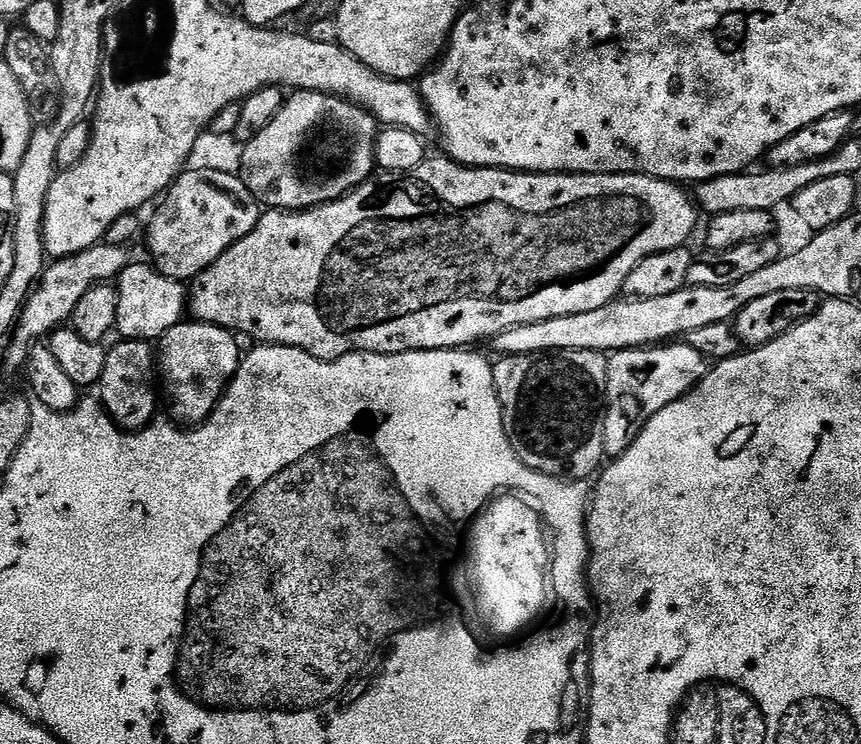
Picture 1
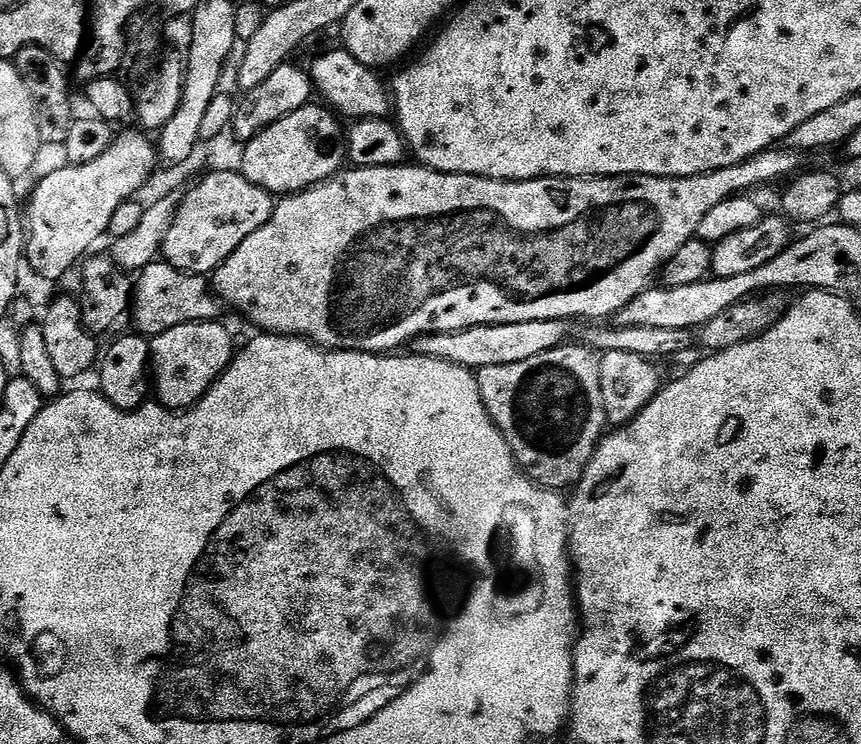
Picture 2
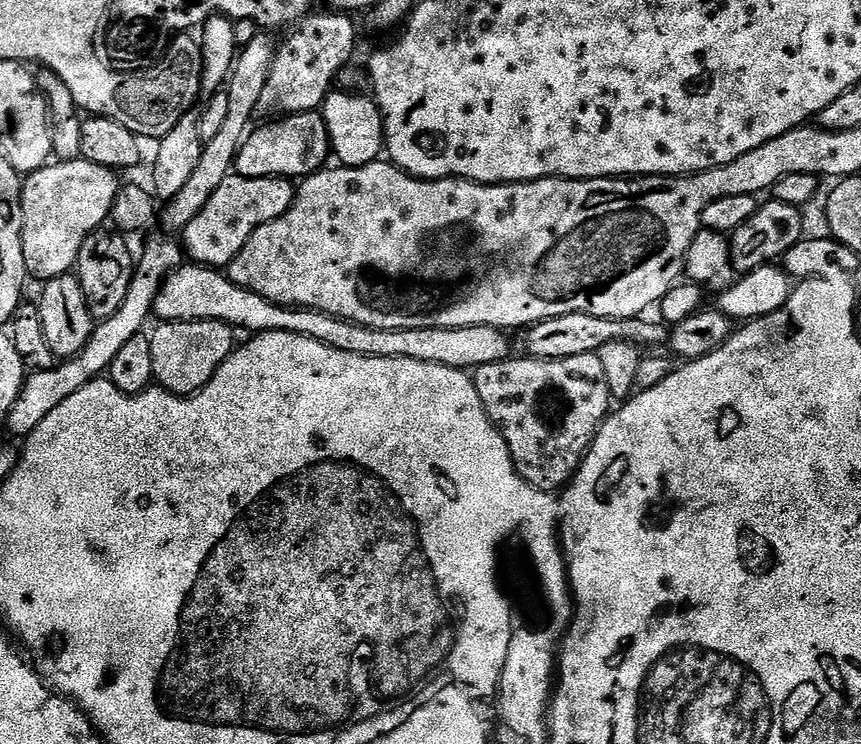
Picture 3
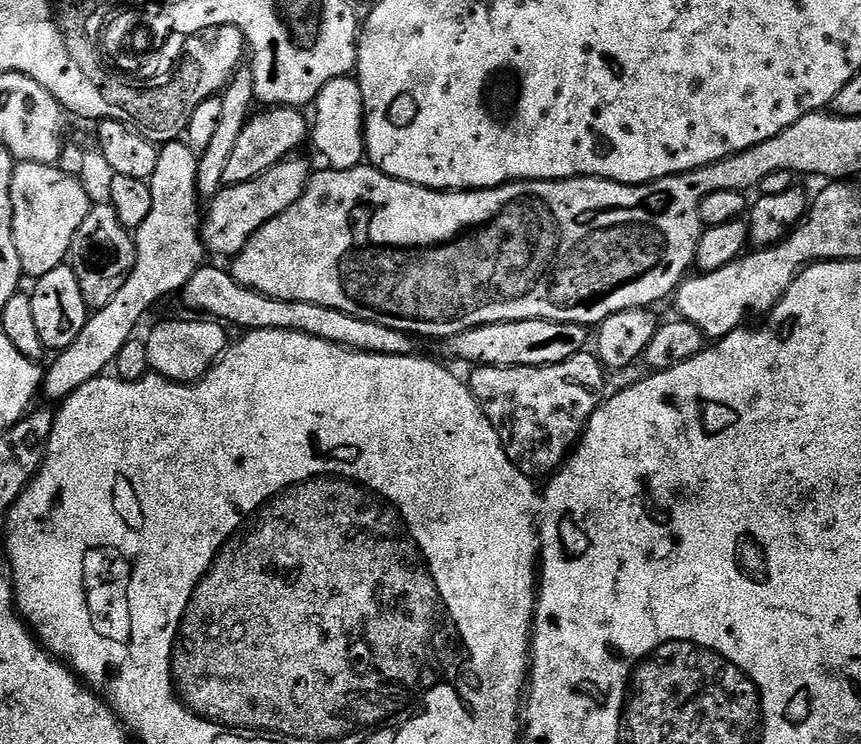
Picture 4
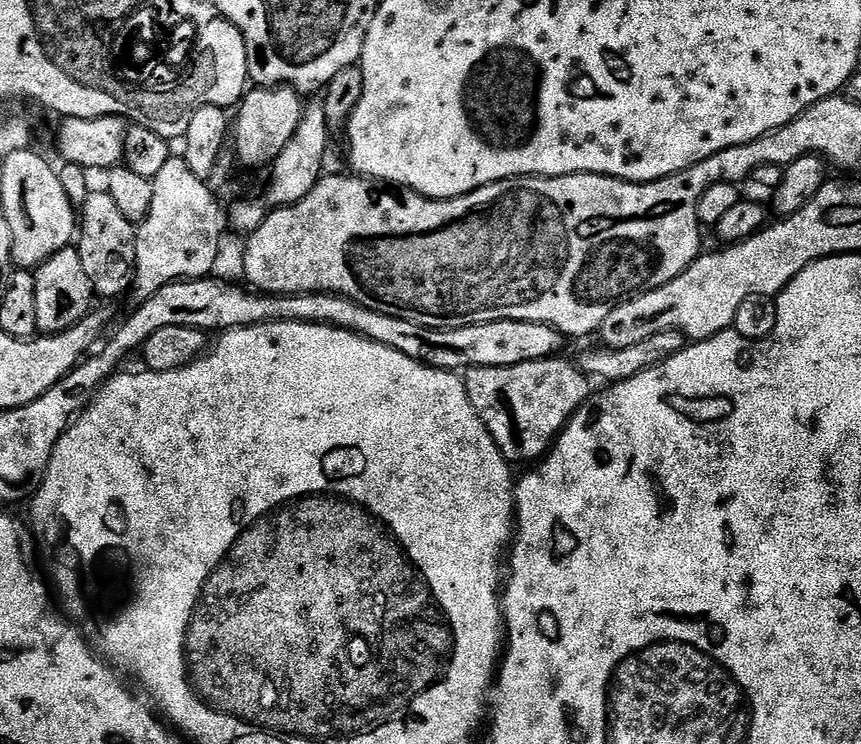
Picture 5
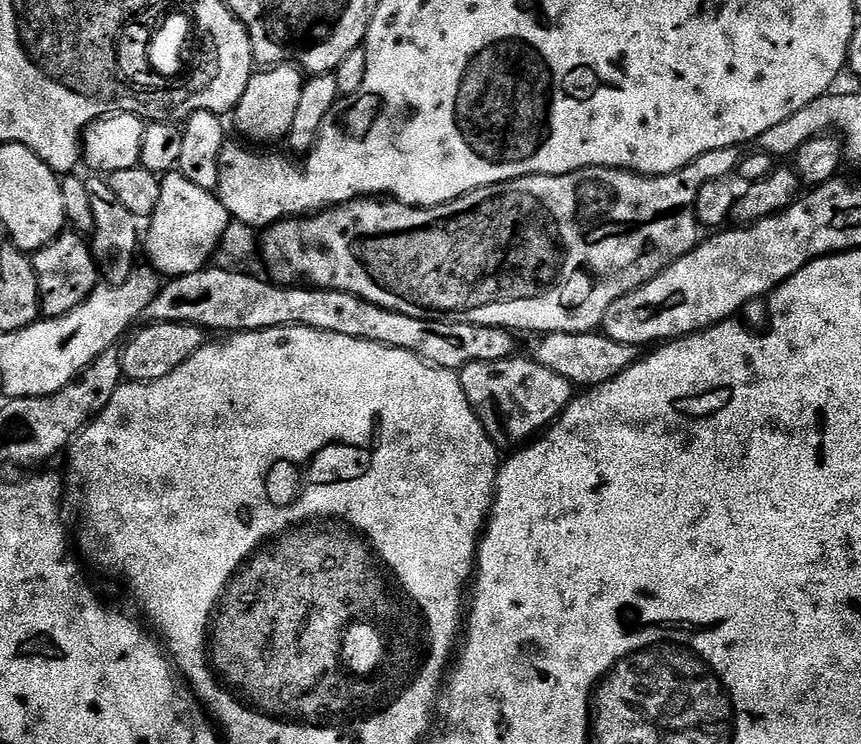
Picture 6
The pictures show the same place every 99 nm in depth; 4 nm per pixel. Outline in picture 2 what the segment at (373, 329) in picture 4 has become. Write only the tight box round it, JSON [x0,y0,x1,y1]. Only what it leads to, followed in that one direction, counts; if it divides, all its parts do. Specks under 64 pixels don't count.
[130,262,570,370]

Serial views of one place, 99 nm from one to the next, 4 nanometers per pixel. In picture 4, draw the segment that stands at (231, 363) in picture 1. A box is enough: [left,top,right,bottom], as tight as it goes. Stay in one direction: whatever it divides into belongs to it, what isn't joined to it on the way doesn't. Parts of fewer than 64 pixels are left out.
[146,318,230,384]

